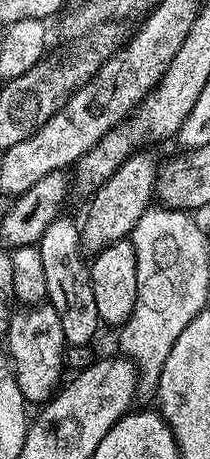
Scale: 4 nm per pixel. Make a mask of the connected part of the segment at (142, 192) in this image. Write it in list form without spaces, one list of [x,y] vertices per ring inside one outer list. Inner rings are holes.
[[[135,152],[128,160],[108,176],[108,180],[89,199],[86,219],[81,219],[82,248],[87,252],[97,252],[108,244],[129,239],[137,221],[152,205],[158,184],[159,163],[154,163],[150,154]],[[151,198],[151,199],[150,199]]]

